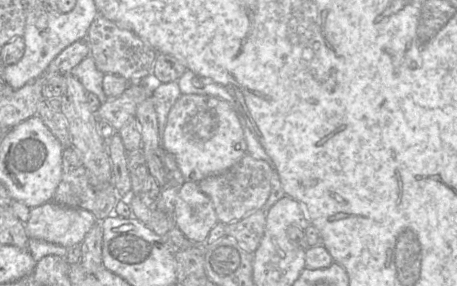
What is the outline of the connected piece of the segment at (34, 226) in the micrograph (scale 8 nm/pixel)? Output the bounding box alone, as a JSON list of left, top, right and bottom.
[25,201,96,248]

